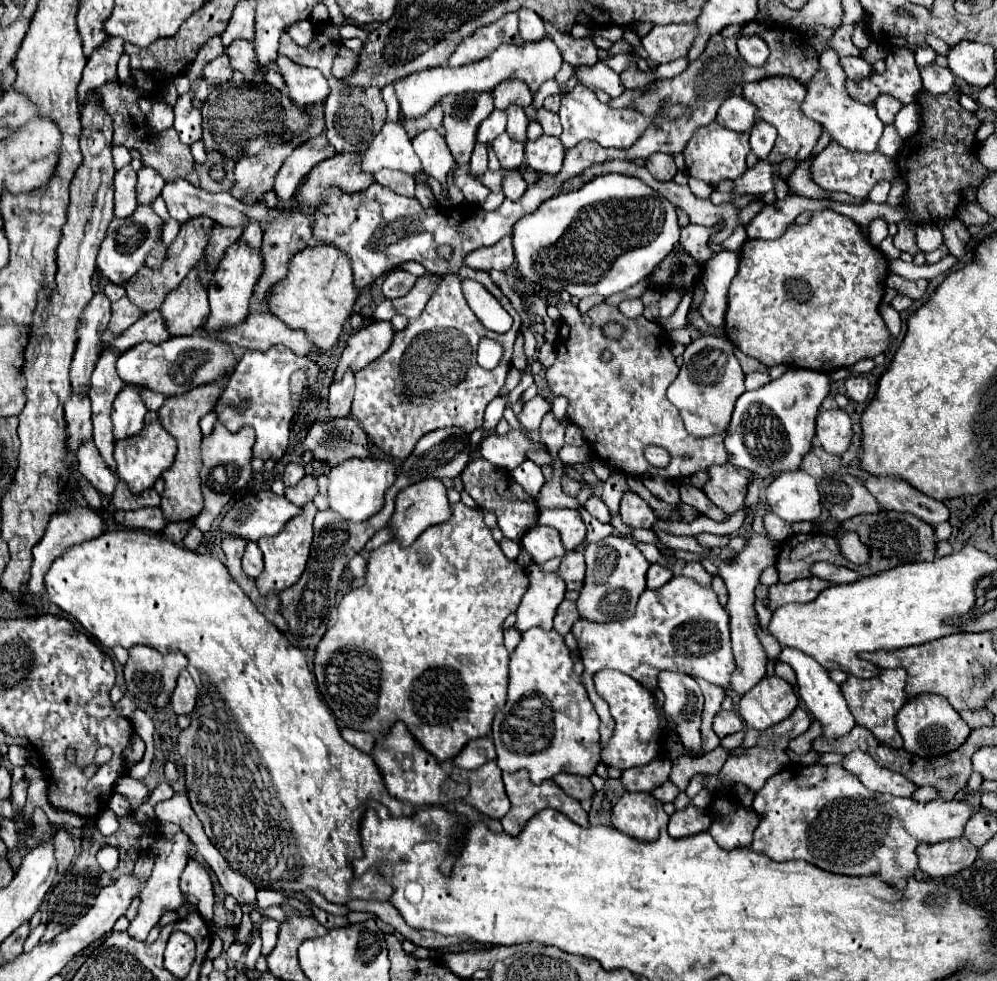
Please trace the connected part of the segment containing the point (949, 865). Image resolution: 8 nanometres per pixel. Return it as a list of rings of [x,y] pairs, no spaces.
[[[955,838],[937,844],[919,844],[917,858],[919,868],[927,876],[943,878],[971,866],[977,858],[977,848],[965,838]]]

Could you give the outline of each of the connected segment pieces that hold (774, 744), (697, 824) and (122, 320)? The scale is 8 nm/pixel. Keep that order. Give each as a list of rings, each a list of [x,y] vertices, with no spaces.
[[[795,708],[789,718],[785,718],[785,720],[779,722],[779,724],[775,724],[773,728],[761,732],[761,736],[757,738],[757,744],[755,744],[753,748],[747,748],[747,750],[745,750],[743,754],[739,754],[739,756],[731,756],[731,758],[723,764],[723,768],[719,770],[717,778],[719,778],[721,782],[743,782],[743,784],[745,784],[747,788],[751,788],[753,792],[759,792],[759,790],[765,786],[765,782],[767,782],[773,774],[781,772],[781,770],[789,764],[787,742],[789,742],[791,738],[795,738],[795,736],[807,732],[809,724],[811,724],[809,714],[807,714],[803,708]]]
[[[689,804],[683,810],[677,810],[667,826],[669,836],[673,838],[685,838],[685,836],[693,836],[699,832],[705,832],[711,826],[711,818],[707,814],[707,810],[695,808],[693,804]]]
[[[123,296],[121,300],[111,304],[111,320],[109,320],[109,328],[101,334],[101,340],[113,340],[115,336],[119,336],[123,330],[127,330],[131,324],[135,324],[139,318],[143,316],[143,312],[139,312],[137,306],[133,306],[129,302],[127,296]]]

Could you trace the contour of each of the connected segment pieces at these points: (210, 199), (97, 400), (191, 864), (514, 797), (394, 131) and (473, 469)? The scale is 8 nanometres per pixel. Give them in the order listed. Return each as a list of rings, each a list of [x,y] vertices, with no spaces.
[[[175,178],[173,182],[167,182],[163,186],[163,192],[161,192],[161,198],[165,200],[167,204],[167,210],[169,210],[169,216],[179,220],[181,224],[191,220],[191,218],[197,218],[197,216],[207,216],[207,218],[213,218],[217,224],[221,226],[239,226],[243,224],[245,220],[259,220],[259,222],[265,222],[269,216],[271,216],[271,210],[265,208],[263,204],[255,204],[255,206],[247,206],[243,202],[237,202],[237,198],[233,198],[229,192],[219,192],[219,194],[209,194],[189,182],[185,182],[183,178]]]
[[[113,352],[101,354],[93,376],[91,376],[91,410],[93,424],[93,442],[99,446],[101,456],[105,458],[107,466],[115,470],[113,462],[113,434],[111,434],[111,406],[119,390],[127,384],[119,380],[115,370],[117,356]]]
[[[191,858],[179,878],[179,886],[187,898],[197,900],[197,910],[203,916],[203,920],[209,924],[213,920],[215,896],[213,896],[209,872],[203,868],[203,864],[197,862],[195,858]]]
[[[519,770],[519,772],[503,772],[503,784],[505,784],[505,790],[507,790],[507,796],[511,800],[511,810],[509,814],[501,820],[503,822],[503,830],[509,834],[509,836],[517,836],[525,824],[543,808],[553,808],[553,810],[559,810],[561,814],[565,814],[567,818],[571,818],[575,824],[579,826],[589,826],[587,822],[587,812],[581,808],[581,804],[569,796],[563,794],[563,790],[553,782],[549,780],[549,784],[533,784],[529,780],[529,772],[527,770]]]
[[[401,118],[397,122],[383,124],[381,132],[365,150],[361,168],[365,172],[379,172],[381,168],[391,168],[407,172],[411,176],[425,174],[419,156],[413,152],[411,138],[405,134],[401,126]]]
[[[473,456],[471,462],[467,464],[467,468],[463,470],[461,480],[463,480],[465,492],[481,508],[491,510],[497,516],[497,524],[499,524],[499,528],[501,528],[501,532],[503,532],[505,538],[519,542],[523,538],[523,534],[531,526],[535,526],[535,520],[539,518],[539,508],[535,506],[535,500],[529,494],[525,494],[525,490],[521,490],[521,486],[517,486],[517,482],[513,482],[507,472],[499,470],[491,462],[483,460],[481,456]]]

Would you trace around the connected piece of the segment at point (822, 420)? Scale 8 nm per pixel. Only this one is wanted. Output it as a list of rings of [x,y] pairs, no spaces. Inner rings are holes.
[[[833,408],[817,414],[817,438],[831,454],[843,454],[849,448],[853,430],[847,412]]]

